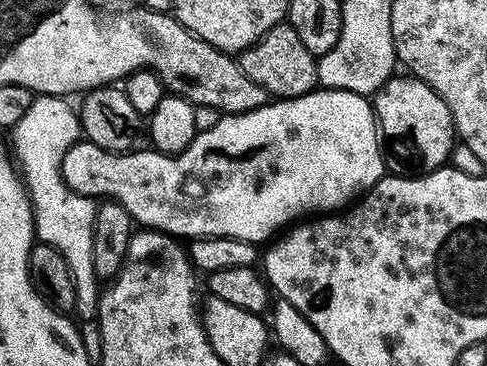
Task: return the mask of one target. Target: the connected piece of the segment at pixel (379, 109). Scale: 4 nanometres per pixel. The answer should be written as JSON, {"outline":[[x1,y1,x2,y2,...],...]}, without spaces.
{"outline":[[392,77,372,99,374,117,378,120,381,134,390,139,407,143,418,154,418,163,423,172,447,166,450,152,454,150,456,132,454,119,448,105,424,81,413,77]]}

